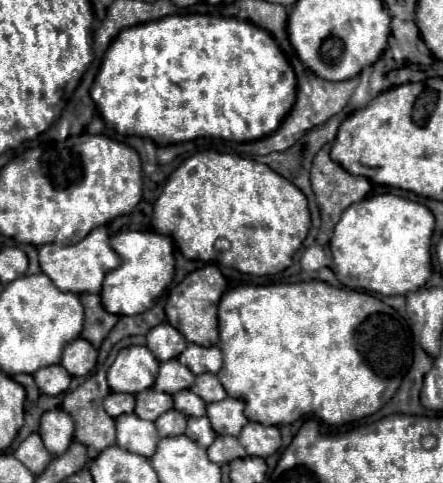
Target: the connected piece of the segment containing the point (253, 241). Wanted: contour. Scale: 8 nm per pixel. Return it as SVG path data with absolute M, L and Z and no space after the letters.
M201 151L183 161L167 179L163 193L153 207L153 229L171 235L185 259L219 263L251 275L273 275L293 263L295 251L303 245L309 227L309 207L305 195L271 167L231 153Z

